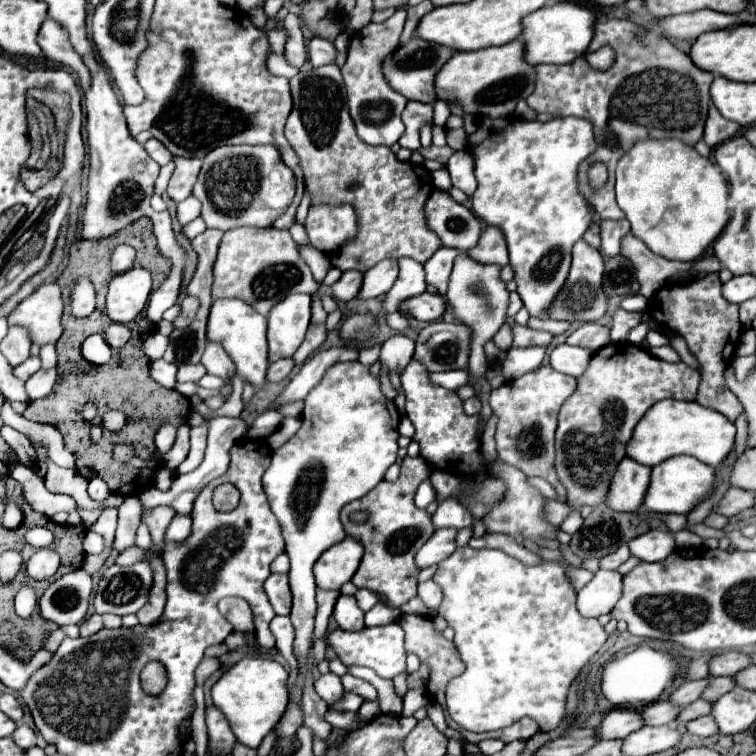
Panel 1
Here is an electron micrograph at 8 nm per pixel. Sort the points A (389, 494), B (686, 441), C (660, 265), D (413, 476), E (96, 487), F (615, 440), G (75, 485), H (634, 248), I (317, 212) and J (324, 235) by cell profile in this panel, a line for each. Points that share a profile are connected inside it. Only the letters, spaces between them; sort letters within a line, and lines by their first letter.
A D
B
C H
E
F
G
I J

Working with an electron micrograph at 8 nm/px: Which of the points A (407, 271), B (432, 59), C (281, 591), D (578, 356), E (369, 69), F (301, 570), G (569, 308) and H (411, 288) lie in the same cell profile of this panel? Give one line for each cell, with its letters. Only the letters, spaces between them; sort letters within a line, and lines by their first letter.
A H
B
C
D
E
F
G

